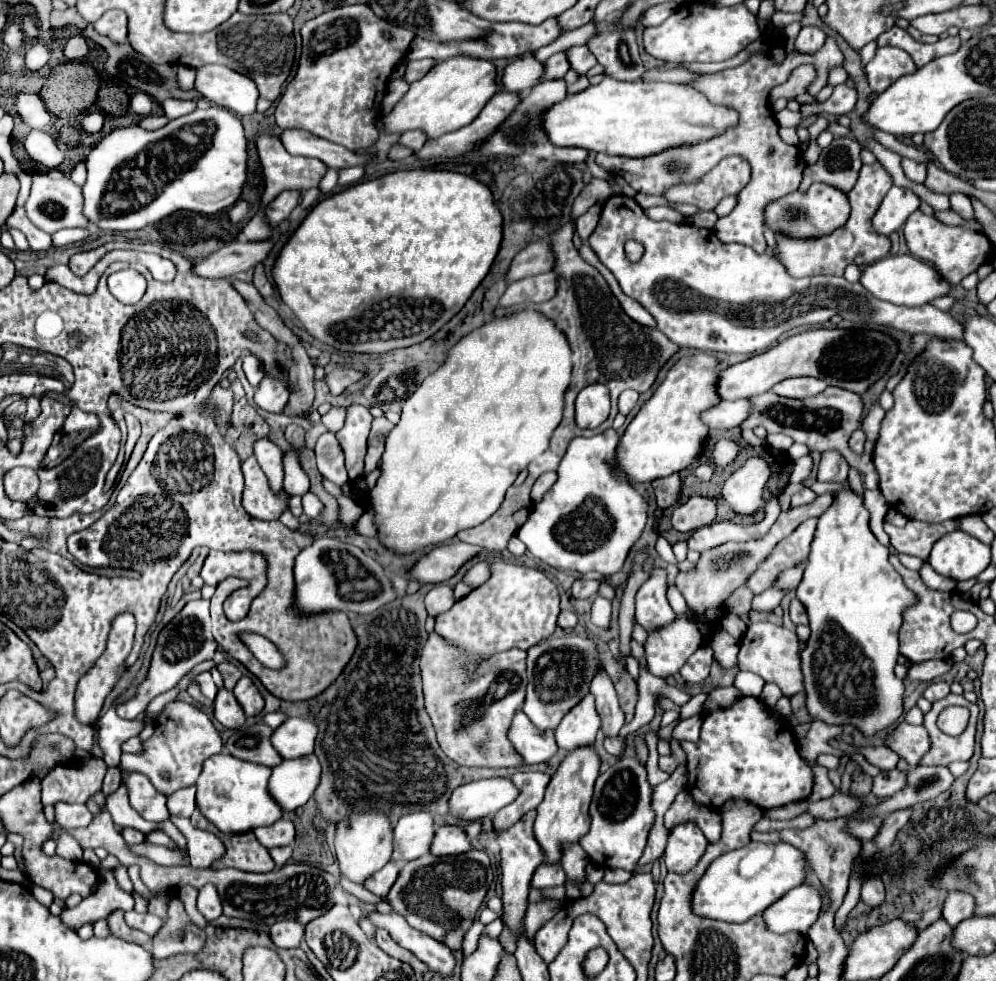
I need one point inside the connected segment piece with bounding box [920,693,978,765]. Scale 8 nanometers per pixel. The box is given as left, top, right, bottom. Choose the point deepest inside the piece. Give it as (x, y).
(944, 749)

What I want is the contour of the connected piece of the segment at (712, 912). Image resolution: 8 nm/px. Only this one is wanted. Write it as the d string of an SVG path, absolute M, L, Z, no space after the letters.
M754 843L728 851L712 861L692 895L694 913L710 919L744 923L804 883L808 873L806 855L790 843Z

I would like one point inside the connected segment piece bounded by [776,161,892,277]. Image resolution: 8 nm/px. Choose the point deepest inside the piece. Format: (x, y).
(855, 243)

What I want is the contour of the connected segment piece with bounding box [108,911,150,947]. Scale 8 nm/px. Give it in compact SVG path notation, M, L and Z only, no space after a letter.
M114 911L114 913L110 913L108 923L110 923L110 931L112 931L112 935L122 937L122 939L128 939L128 941L134 941L134 943L144 945L144 947L150 945L148 935L140 935L138 931L134 931L134 929L130 929L130 927L126 925L124 911Z

